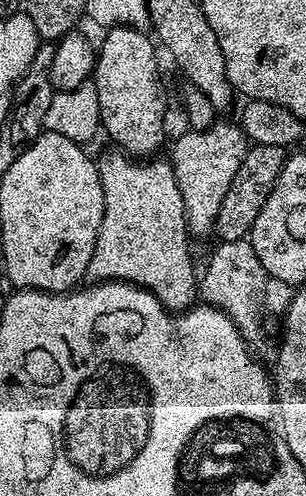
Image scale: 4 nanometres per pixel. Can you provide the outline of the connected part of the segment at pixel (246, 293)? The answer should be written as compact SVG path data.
M247 238L238 241L220 241L213 249L212 256L208 259L208 268L202 271L198 279L198 295L207 306L217 307L219 311L225 311L234 321L234 325L240 331L249 348L257 349L264 343L264 331L260 328L260 303L256 300L256 290L266 282L264 266L258 261L258 253L254 253L251 242Z

